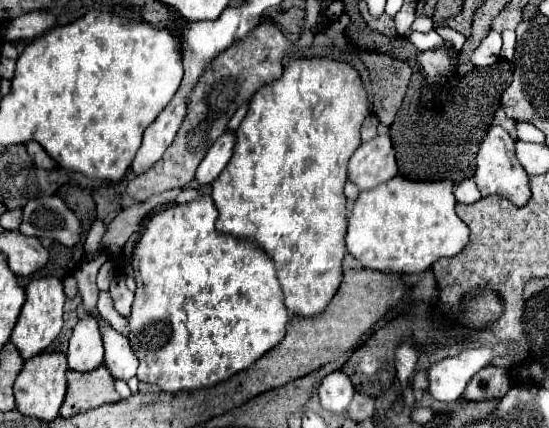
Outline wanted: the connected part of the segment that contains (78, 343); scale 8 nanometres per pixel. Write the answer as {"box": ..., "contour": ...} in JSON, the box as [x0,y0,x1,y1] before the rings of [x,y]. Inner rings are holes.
{"box":[67,316,103,372],"contour":[[[85,316],[73,328],[67,362],[73,372],[91,372],[103,364],[103,342],[95,318]]]}

